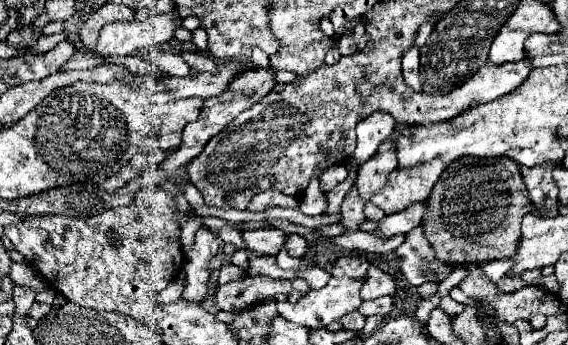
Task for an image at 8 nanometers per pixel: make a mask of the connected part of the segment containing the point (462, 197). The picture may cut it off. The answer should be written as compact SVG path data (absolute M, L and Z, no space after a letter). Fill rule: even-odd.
M463 156L447 164L427 202L429 212L421 228L435 250L435 258L445 266L471 266L509 258L521 236L521 218L533 210L519 164L507 158L479 160Z

